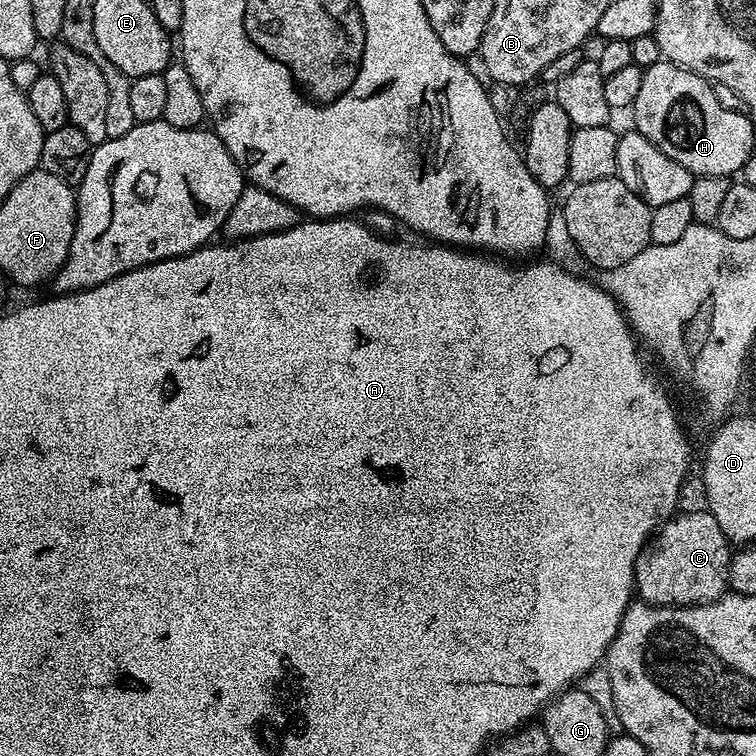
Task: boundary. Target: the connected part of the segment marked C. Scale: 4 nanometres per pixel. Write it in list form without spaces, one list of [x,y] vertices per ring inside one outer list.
[[[707,510],[682,512],[664,521],[636,562],[634,592],[643,603],[662,606],[709,604],[729,591],[728,567],[732,552],[722,526],[714,522]]]

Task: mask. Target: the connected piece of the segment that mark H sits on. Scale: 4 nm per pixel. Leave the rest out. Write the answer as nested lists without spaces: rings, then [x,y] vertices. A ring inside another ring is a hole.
[[[663,58],[654,66],[644,69],[642,86],[638,90],[638,98],[632,104],[630,115],[634,123],[635,131],[641,132],[662,154],[674,158],[686,170],[692,172],[693,177],[697,176],[726,176],[731,177],[739,173],[741,166],[753,155],[752,148],[752,124],[743,111],[735,112],[727,108],[722,101],[716,97],[717,89],[713,87],[704,77],[689,68],[679,68]]]

